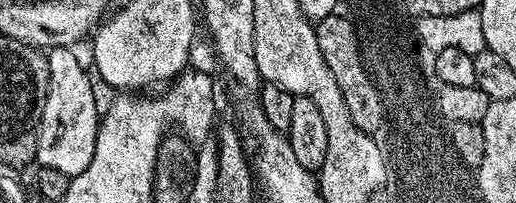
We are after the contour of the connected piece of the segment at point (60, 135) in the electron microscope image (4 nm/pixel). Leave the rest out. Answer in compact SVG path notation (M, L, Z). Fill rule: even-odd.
M57 46L47 51L48 91L46 108L42 108L42 120L38 132L38 152L36 162L43 168L54 168L70 176L80 174L94 159L96 133L101 116L94 106L90 73L80 63L75 49Z

